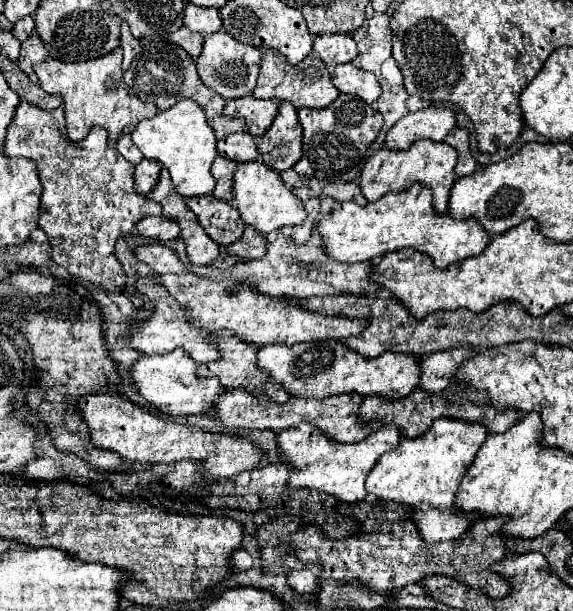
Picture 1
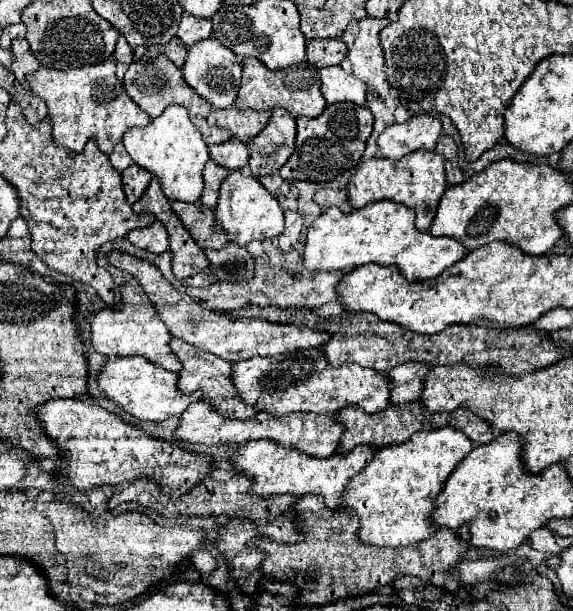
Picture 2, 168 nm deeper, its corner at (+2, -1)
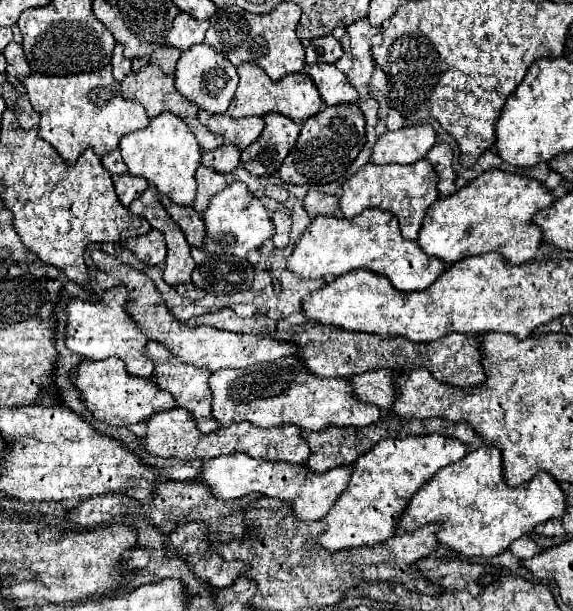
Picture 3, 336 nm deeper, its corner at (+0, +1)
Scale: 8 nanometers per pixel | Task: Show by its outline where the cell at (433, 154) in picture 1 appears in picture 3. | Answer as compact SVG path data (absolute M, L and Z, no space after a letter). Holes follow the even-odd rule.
M421 159L413 165L373 165L373 163L367 163L343 183L343 195L339 199L339 207L343 211L343 217L347 217L347 219L353 219L355 215L359 215L361 211L371 209L371 207L391 211L399 219L403 239L413 241L421 229L421 223L423 223L427 209L439 197L435 183L437 183L437 173L431 167L431 163L427 163L425 159Z

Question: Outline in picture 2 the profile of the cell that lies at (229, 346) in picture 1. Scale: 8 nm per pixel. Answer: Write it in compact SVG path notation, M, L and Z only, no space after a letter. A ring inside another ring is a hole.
M173 337L171 341L171 349L173 353L179 357L179 361L183 363L183 369L179 371L179 389L181 393L193 393L197 389L203 391L203 399L207 401L213 401L213 405L223 411L225 415L235 415L239 419L249 419L253 417L259 409L253 407L253 405L247 405L243 403L239 391L233 387L233 379L231 379L231 369L233 369L233 363L229 361L223 361L221 357L213 355L213 353L205 353L203 349L199 349L197 345L189 345L185 341L179 341Z

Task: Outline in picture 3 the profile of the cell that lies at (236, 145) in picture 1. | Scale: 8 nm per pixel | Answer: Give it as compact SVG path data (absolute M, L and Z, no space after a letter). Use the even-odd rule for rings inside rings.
M225 143L213 151L203 151L201 165L217 173L231 173L239 165L239 149L231 143Z

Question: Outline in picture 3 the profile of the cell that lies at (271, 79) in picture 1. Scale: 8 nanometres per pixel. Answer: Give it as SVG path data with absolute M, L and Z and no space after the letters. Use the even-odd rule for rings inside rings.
M243 63L237 67L237 73L239 73L239 87L227 109L229 117L241 119L241 117L251 117L251 115L261 117L267 113L281 113L281 115L293 119L295 123L301 123L303 119L309 119L323 109L323 101L319 99L319 93L315 91L311 79L307 79L307 75L303 71L289 75L281 81L271 81L259 65Z

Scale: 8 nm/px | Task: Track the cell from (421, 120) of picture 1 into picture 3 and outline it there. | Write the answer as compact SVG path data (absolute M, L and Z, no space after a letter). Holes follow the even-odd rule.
M431 125L403 127L399 131L387 131L373 147L371 163L415 163L427 155L435 145L435 131Z

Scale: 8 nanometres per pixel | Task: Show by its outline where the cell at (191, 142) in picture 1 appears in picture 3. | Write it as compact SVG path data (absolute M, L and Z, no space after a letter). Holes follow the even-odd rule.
M161 113L145 129L125 135L119 143L119 151L131 175L143 177L147 183L155 185L159 193L167 195L177 205L189 207L193 203L197 187L195 169L201 163L201 147L183 119L171 113Z

